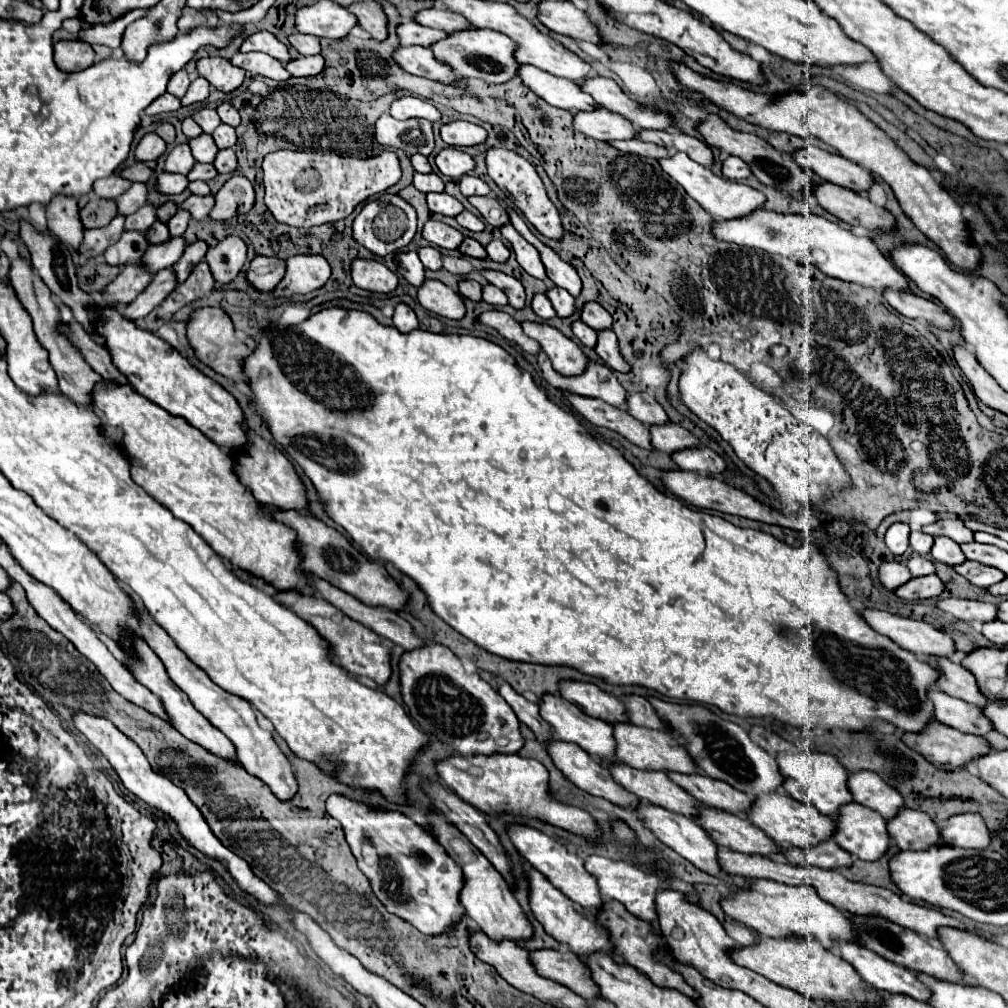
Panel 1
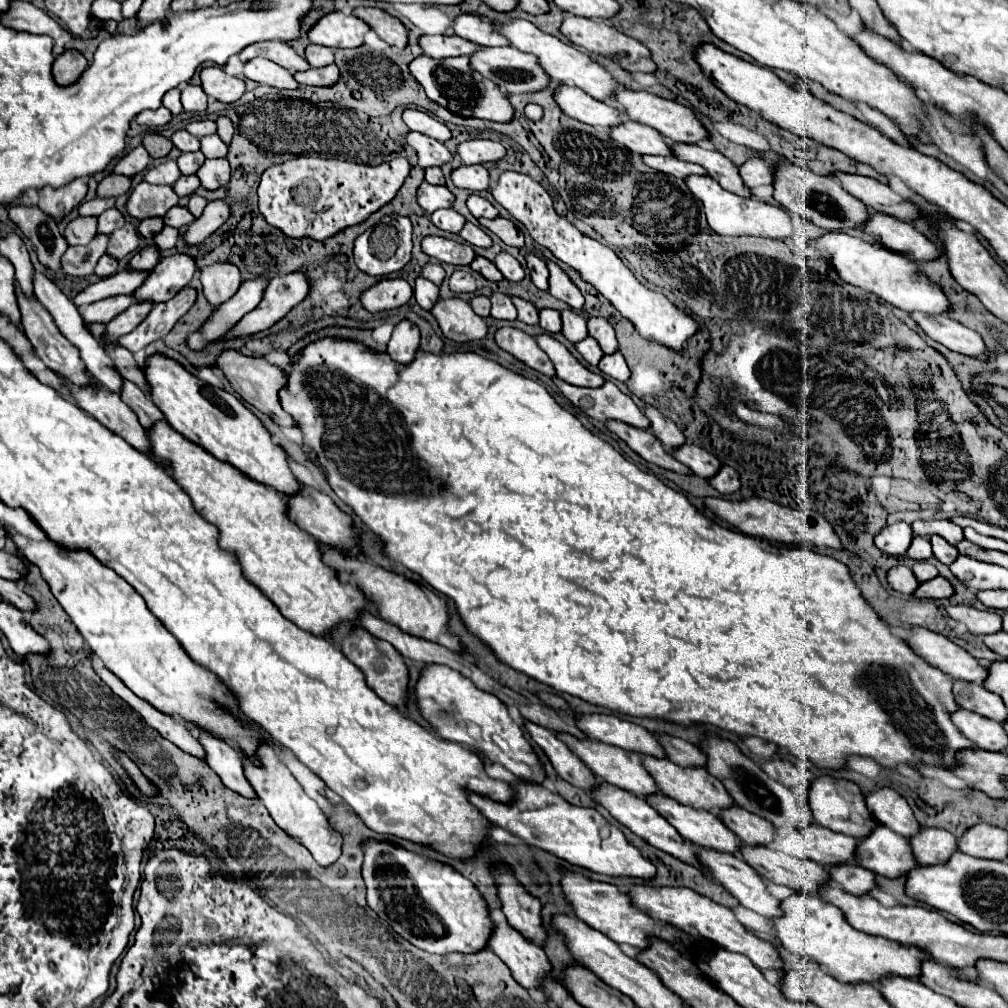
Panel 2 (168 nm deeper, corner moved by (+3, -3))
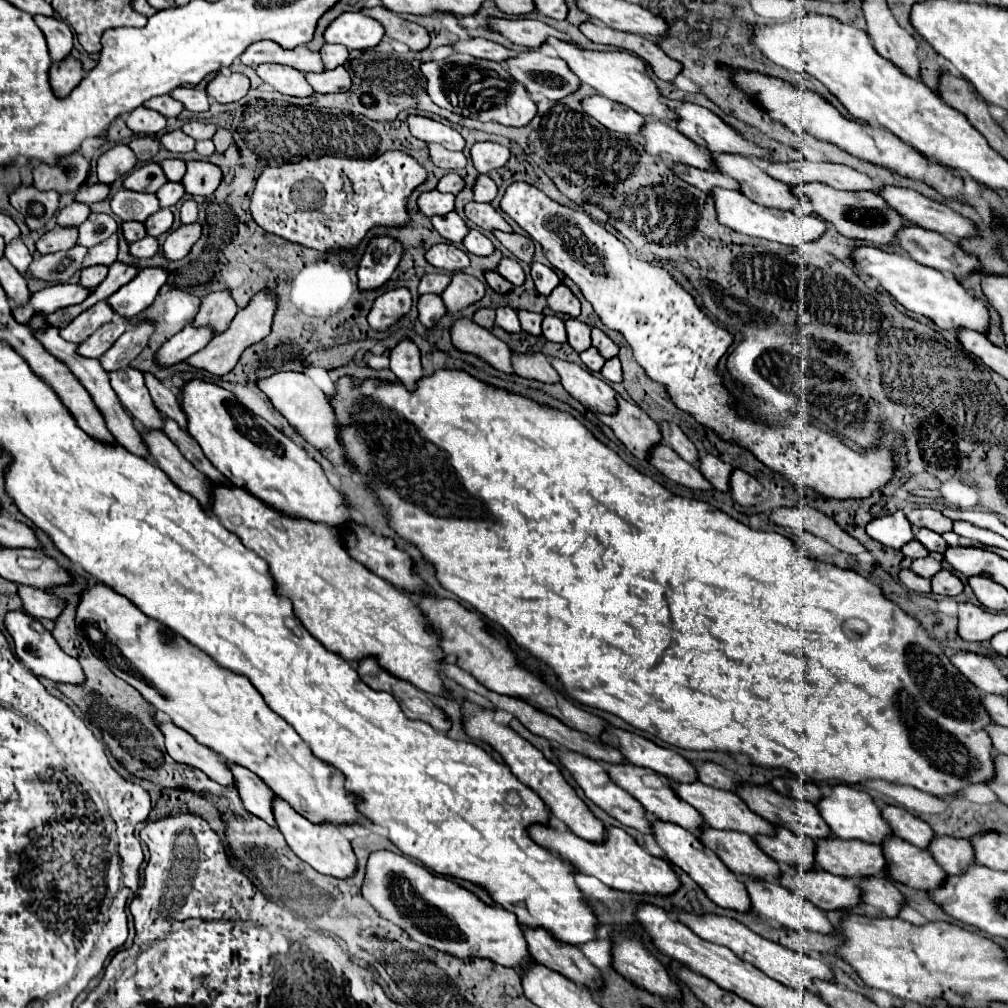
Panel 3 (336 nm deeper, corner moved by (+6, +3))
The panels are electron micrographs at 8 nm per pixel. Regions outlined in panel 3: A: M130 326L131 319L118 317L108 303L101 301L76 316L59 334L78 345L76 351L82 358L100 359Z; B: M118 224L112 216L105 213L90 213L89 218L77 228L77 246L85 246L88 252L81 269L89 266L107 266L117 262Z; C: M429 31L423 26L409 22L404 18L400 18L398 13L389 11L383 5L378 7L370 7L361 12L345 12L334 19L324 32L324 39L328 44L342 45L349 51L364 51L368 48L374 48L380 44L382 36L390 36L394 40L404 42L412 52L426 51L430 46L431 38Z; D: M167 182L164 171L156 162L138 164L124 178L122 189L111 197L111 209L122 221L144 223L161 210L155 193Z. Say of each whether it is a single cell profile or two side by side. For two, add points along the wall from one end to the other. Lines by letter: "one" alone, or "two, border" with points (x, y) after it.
A: two, border (118, 317), (113, 321), (102, 324), (78, 345)
B: two, border (116, 234), (110, 235), (88, 249)
C: two, border (360, 12), (375, 19), (386, 33)
D: two, border (122, 189), (127, 188), (154, 194)

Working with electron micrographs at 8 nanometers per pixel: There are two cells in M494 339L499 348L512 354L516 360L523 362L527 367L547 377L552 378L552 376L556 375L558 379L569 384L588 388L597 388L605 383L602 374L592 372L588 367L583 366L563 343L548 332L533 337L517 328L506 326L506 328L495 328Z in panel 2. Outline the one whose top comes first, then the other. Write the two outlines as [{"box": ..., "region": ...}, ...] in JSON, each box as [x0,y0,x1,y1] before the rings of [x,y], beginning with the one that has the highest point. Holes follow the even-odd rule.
[{"box":[494,326,556,377],"region":[[[511,326],[495,328],[494,339],[499,348],[512,354],[516,360],[547,377],[556,375],[549,356],[539,348],[536,337]]]},{"box":[536,332,605,388],"region":[[[548,332],[538,334],[536,341],[539,348],[549,356],[558,379],[575,386],[588,388],[597,388],[605,383],[602,374],[592,372],[588,367],[583,366],[553,335]]]}]

